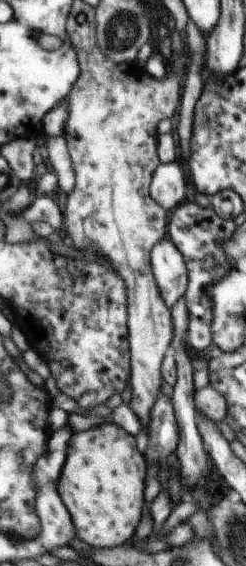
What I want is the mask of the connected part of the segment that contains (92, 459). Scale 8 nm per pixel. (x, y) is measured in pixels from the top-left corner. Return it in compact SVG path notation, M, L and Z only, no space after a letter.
M109 419L102 427L91 427L70 438L59 492L72 516L76 536L94 548L115 548L130 541L142 521L148 465L136 439Z

